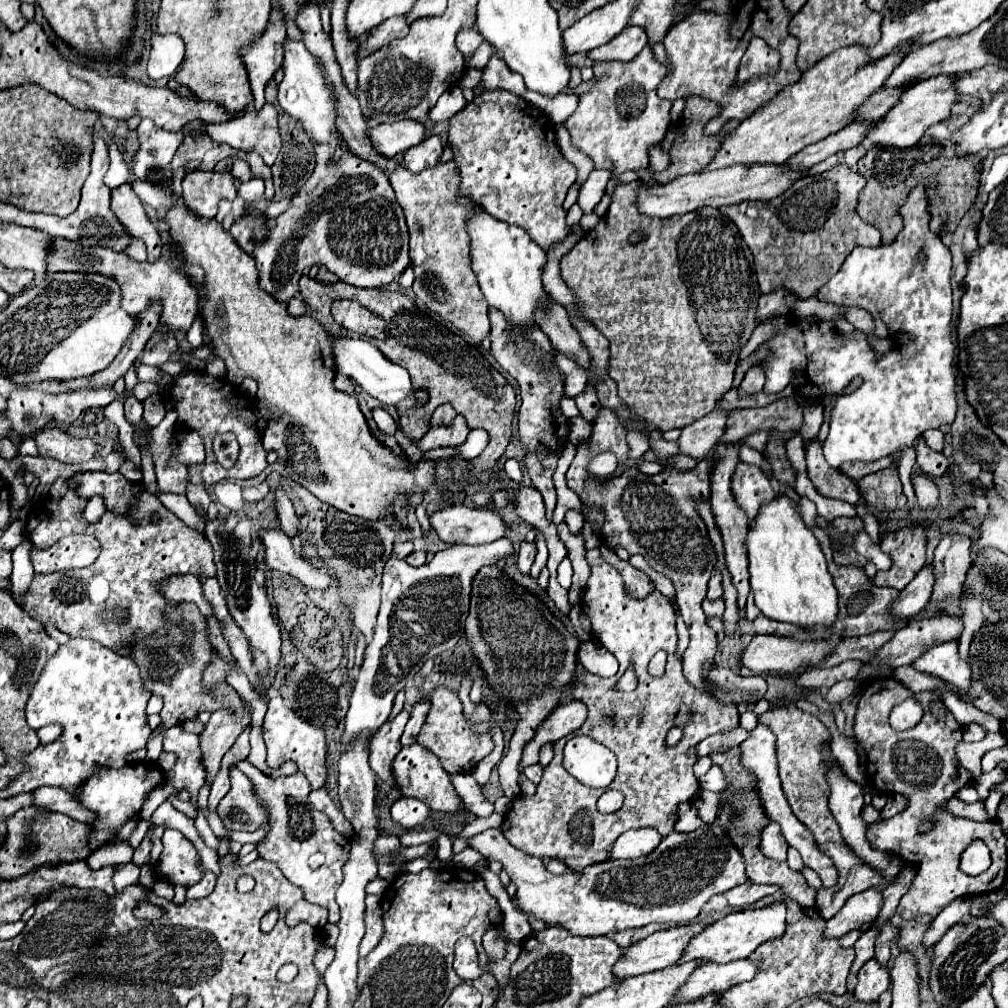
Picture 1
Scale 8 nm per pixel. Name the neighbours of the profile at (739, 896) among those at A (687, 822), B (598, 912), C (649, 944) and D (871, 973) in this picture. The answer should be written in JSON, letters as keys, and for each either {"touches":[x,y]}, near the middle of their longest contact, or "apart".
{"A":"apart","B":{"touches":[735,886]},"C":"apart","D":"apart"}

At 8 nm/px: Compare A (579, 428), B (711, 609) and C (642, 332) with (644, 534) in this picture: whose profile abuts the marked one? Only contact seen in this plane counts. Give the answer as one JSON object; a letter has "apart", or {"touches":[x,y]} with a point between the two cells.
{"A":{"touches":[589,435]},"B":{"touches":[702,609]},"C":{"touches":[627,438]}}

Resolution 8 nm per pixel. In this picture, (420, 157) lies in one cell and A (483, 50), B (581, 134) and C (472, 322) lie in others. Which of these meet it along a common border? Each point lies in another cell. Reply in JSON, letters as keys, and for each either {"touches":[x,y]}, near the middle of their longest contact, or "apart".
{"A":"apart","B":"apart","C":{"touches":[419,172]}}

